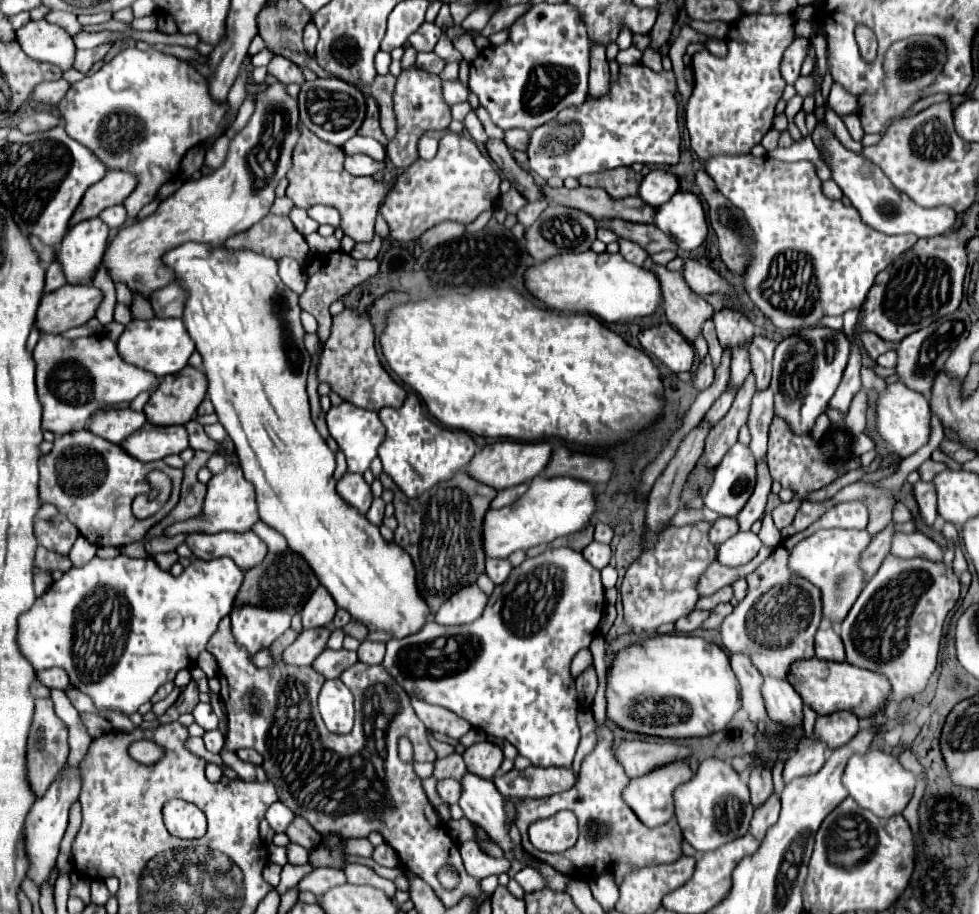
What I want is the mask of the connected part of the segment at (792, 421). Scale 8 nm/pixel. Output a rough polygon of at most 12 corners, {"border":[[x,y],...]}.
{"border":[[800,330],[774,352],[774,416],[810,434],[848,364],[842,330]]}

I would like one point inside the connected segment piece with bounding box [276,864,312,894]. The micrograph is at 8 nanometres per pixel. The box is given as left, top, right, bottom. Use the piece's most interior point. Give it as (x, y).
(291, 874)

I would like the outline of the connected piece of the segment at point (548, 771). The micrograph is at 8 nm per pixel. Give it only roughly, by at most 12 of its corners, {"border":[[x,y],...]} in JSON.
{"border":[[572,768],[510,770],[502,796],[544,798],[576,786]]}

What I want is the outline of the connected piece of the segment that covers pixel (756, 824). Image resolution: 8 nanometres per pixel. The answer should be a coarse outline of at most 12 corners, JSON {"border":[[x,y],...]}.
{"border":[[772,794],[762,810],[754,810],[750,834],[758,842],[778,822],[780,800]]}

